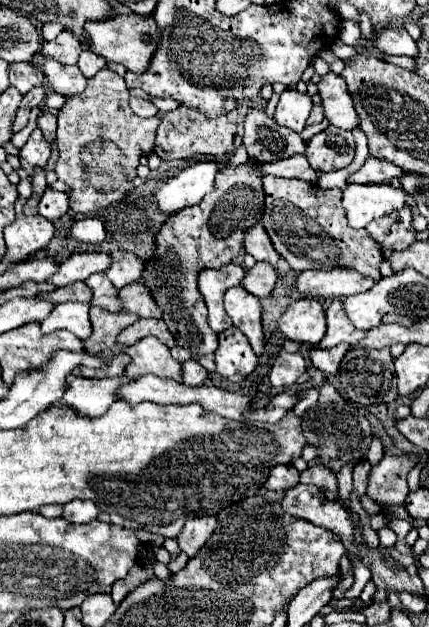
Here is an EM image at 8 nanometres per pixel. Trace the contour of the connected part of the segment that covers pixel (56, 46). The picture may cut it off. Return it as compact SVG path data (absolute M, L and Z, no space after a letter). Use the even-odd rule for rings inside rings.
M64 30L56 40L44 42L44 46L42 46L42 54L58 58L60 62L66 62L66 64L76 64L80 52L82 52L80 40L76 36L72 36L72 32L68 32L68 30Z

